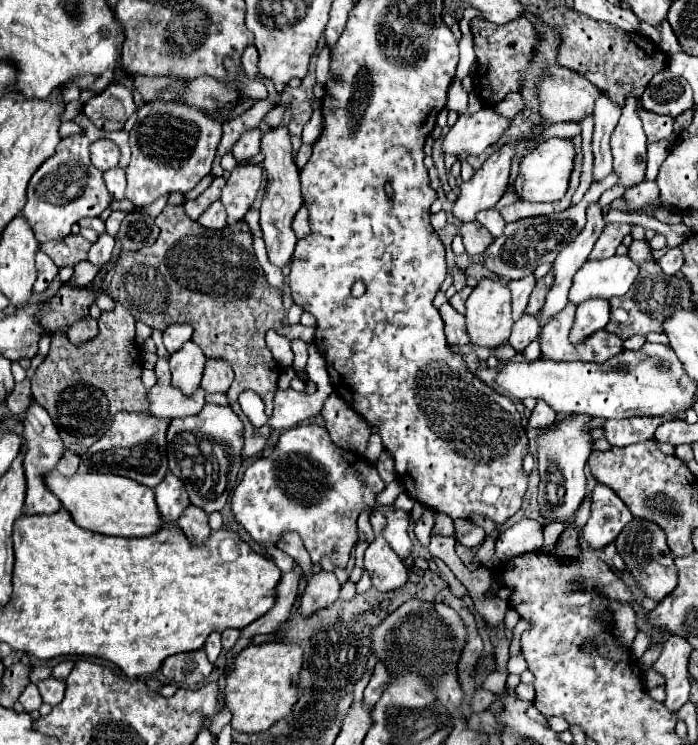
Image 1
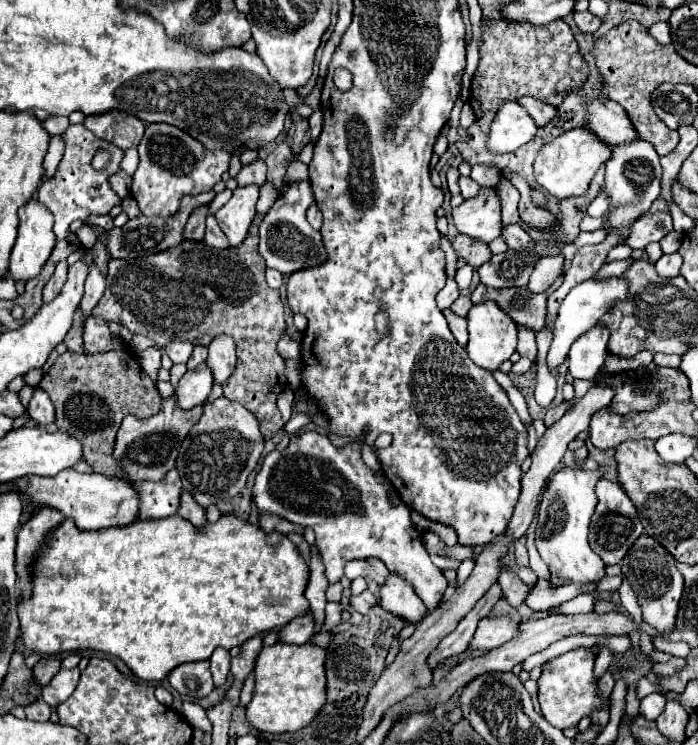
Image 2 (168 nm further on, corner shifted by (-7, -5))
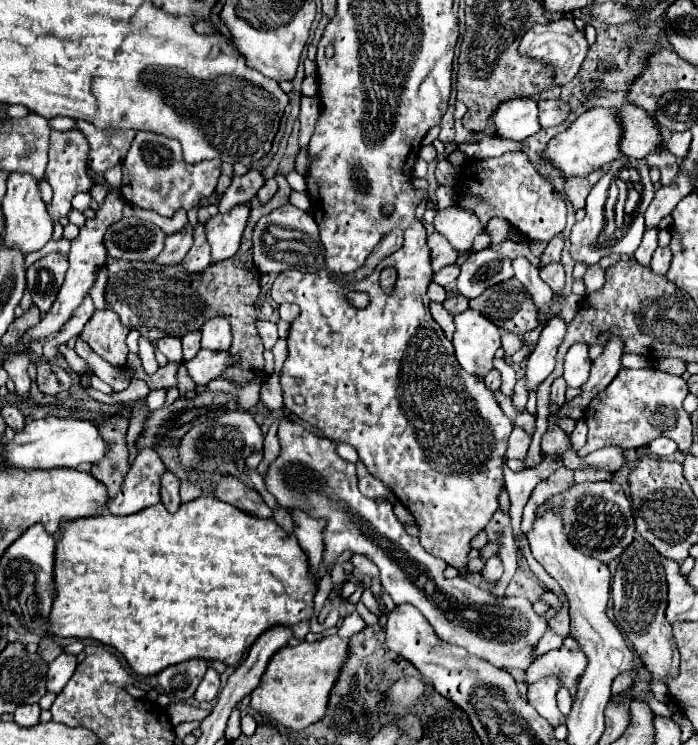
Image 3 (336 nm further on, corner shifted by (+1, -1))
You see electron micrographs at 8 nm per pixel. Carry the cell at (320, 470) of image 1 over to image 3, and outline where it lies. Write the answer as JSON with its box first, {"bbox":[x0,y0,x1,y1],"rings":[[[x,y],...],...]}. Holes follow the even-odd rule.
{"bbox":[264,418,548,672],"rings":[[[282,418],[278,424],[278,440],[280,440],[282,454],[268,468],[268,474],[264,478],[266,488],[282,508],[288,508],[288,510],[300,508],[300,510],[308,512],[310,516],[326,520],[326,528],[324,528],[324,564],[326,566],[332,564],[344,550],[352,550],[352,552],[360,552],[360,554],[368,556],[378,566],[382,588],[390,594],[390,598],[396,604],[416,606],[422,612],[422,616],[432,624],[432,628],[436,630],[440,640],[462,646],[468,654],[478,656],[478,658],[494,664],[496,668],[502,668],[502,670],[516,668],[516,670],[524,670],[524,672],[528,670],[528,666],[536,658],[536,652],[534,652],[536,644],[548,630],[546,620],[534,612],[532,602],[528,598],[494,596],[490,590],[478,588],[460,576],[448,580],[444,576],[444,568],[446,568],[444,562],[432,558],[432,554],[422,550],[418,538],[412,538],[406,534],[404,526],[400,524],[400,520],[396,518],[396,514],[392,510],[392,504],[386,500],[380,502],[380,500],[366,498],[358,490],[356,466],[342,460],[336,454],[336,450],[334,450],[336,444],[332,440],[310,432],[302,424],[296,424],[288,418]]]}

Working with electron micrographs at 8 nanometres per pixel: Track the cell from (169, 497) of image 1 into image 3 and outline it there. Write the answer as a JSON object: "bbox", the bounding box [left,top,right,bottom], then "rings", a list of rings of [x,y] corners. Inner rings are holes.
{"bbox":[108,448,166,516],"rings":[[[152,448],[140,450],[134,466],[128,470],[120,492],[110,500],[108,512],[116,516],[136,514],[160,502],[160,476],[166,466]]]}

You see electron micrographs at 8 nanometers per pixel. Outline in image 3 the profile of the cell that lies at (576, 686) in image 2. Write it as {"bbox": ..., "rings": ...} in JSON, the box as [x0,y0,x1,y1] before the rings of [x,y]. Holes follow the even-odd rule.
{"bbox":[528,676,564,726],"rings":[[[556,676],[542,678],[534,684],[528,686],[528,702],[536,708],[536,712],[550,722],[550,726],[560,726],[564,724],[564,716],[560,714],[556,706],[556,694],[560,690],[560,682]]]}

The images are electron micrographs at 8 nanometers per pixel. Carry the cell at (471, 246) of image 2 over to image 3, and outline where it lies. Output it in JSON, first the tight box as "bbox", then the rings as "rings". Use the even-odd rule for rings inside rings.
{"bbox":[426,232,458,272],"rings":[[[436,232],[428,234],[426,242],[428,242],[428,248],[430,248],[430,260],[432,260],[432,270],[434,272],[438,272],[440,268],[456,262],[458,252],[452,250],[448,246],[448,242],[444,242],[444,238],[440,238],[440,234],[436,234]]]}

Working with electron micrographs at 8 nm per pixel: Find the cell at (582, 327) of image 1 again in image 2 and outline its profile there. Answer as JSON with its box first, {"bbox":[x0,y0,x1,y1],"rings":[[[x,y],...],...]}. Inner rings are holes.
{"bbox":[568,324,610,380],"rings":[[[596,324],[576,338],[568,354],[572,378],[592,380],[598,374],[608,356],[608,338],[610,330],[604,324]]]}

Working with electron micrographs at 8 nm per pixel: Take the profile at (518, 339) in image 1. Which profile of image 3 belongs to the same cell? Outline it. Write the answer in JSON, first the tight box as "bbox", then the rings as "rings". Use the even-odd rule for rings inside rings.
{"bbox":[502,330,520,356],"rings":[[[504,330],[504,332],[502,332],[502,348],[504,348],[506,356],[512,356],[514,352],[520,350],[520,336]]]}

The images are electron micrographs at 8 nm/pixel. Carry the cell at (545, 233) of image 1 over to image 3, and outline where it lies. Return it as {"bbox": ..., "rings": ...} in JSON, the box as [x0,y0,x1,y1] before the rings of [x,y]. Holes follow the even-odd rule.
{"bbox":[456,248,514,298],"rings":[[[486,248],[482,252],[470,254],[460,264],[460,276],[456,280],[456,286],[462,296],[476,298],[486,288],[504,282],[512,276],[514,272],[510,260],[502,260],[502,254],[492,248]]]}

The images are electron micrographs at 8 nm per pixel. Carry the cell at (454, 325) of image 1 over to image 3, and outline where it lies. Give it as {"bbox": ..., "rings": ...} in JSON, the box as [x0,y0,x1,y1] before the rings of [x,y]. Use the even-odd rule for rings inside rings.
{"bbox":[430,302,454,338],"rings":[[[430,302],[430,314],[440,324],[440,328],[444,330],[444,334],[448,338],[452,338],[452,334],[454,334],[454,322],[452,322],[452,316],[444,310],[444,306],[438,304],[438,302]]]}

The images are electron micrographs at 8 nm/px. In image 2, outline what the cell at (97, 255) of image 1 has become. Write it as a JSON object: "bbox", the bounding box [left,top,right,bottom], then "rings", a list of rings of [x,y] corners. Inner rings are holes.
{"bbox":[80,264,106,316],"rings":[[[90,264],[90,272],[88,272],[86,284],[84,284],[84,298],[80,302],[80,308],[84,310],[84,314],[90,316],[90,310],[102,298],[104,288],[106,288],[106,274],[96,264]]]}

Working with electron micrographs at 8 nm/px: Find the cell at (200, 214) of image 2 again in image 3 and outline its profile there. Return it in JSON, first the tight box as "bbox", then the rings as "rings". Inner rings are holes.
{"bbox":[152,224,192,266],"rings":[[[188,224],[182,232],[166,238],[164,250],[152,262],[160,264],[160,266],[176,266],[176,264],[180,264],[184,260],[190,246],[192,246],[192,226]]]}

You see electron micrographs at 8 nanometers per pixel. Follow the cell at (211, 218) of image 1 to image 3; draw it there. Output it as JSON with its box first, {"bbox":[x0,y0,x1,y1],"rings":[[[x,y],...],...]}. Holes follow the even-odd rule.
{"bbox":[182,224,210,274],"rings":[[[198,224],[194,228],[194,244],[192,244],[190,252],[186,254],[186,258],[182,260],[182,266],[190,274],[200,274],[210,266],[210,250],[208,250],[208,242],[204,238],[202,224]]]}

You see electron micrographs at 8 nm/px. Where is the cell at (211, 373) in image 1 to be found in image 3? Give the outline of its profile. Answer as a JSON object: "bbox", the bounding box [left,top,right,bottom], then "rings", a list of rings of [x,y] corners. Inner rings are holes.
{"bbox":[200,316,232,352],"rings":[[[216,316],[216,318],[210,318],[208,322],[204,322],[200,332],[202,332],[202,348],[220,352],[220,350],[228,350],[232,344],[230,324],[222,316]]]}

